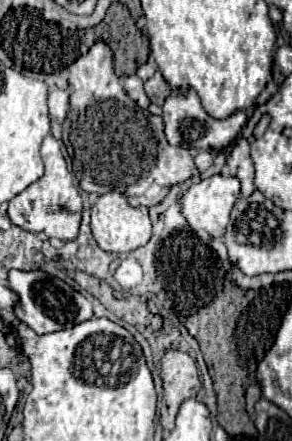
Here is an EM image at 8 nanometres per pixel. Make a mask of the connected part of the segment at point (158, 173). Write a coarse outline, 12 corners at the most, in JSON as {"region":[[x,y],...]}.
{"region":[[104,41],[70,67],[74,175],[154,205],[192,177]]}

